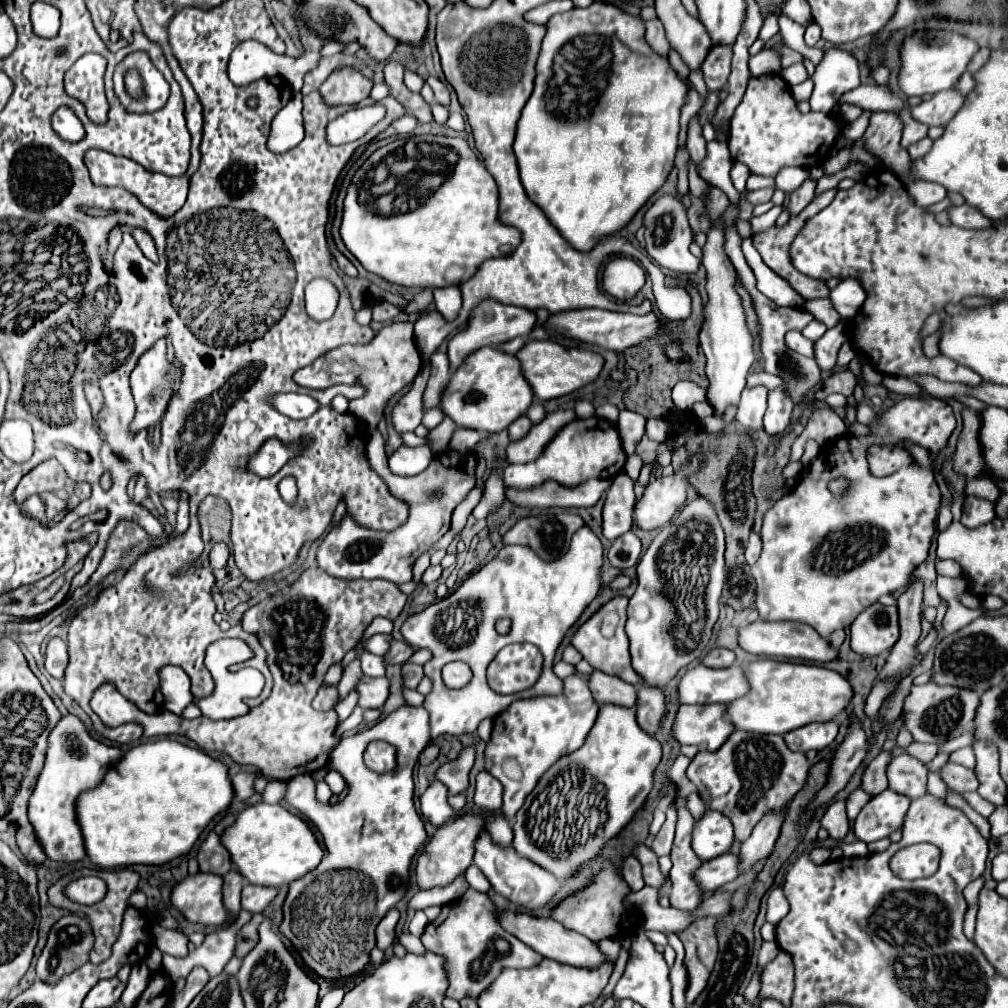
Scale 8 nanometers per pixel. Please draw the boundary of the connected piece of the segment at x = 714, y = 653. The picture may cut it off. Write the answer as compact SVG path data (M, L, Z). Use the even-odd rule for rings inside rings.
M712 649L708 655L702 659L706 667L720 669L720 667L730 667L734 663L734 653L730 649Z

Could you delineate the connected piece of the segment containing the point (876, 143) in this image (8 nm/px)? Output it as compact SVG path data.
M872 113L870 125L864 133L864 143L868 143L868 151L878 155L890 171L894 171L898 177L910 171L912 159L908 151L900 147L904 123L898 113Z

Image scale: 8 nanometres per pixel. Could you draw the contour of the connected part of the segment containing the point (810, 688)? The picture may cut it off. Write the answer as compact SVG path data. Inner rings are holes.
M760 659L752 661L746 667L746 675L752 685L750 695L744 695L742 699L736 699L728 705L732 723L742 731L784 735L808 723L834 721L848 711L854 697L854 689L848 679L844 679L836 671L816 665Z

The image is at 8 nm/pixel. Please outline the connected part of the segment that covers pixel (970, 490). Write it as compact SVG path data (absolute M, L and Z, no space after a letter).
M988 476L974 478L968 481L965 487L965 494L977 496L995 503L1001 495L999 488L994 488L994 483Z

